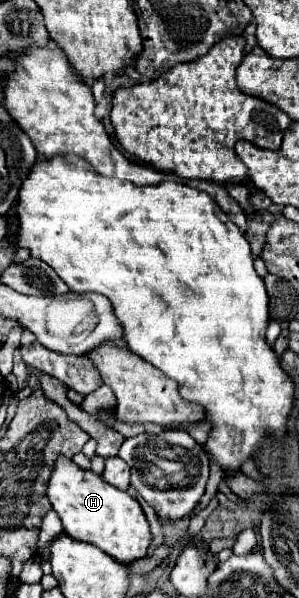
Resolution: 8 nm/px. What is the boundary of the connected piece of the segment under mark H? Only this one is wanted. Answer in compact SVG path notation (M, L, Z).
M59 459L55 471L51 473L47 495L63 521L65 533L75 541L95 545L123 565L129 565L131 561L143 559L147 555L151 547L149 523L137 499L127 491L111 487L93 471L79 469L71 459Z

